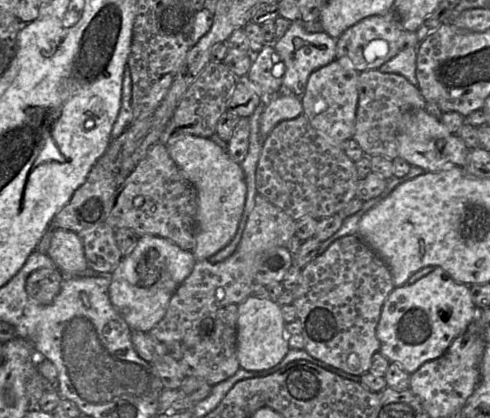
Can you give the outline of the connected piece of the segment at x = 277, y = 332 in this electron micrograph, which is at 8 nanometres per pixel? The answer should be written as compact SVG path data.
M248 296L238 304L237 358L240 368L261 371L278 364L289 350L281 306L270 298Z

